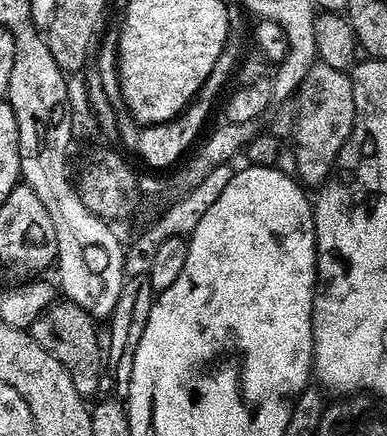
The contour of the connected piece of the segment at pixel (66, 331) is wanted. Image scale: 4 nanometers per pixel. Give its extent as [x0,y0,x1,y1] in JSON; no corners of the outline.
[28,298,104,398]

